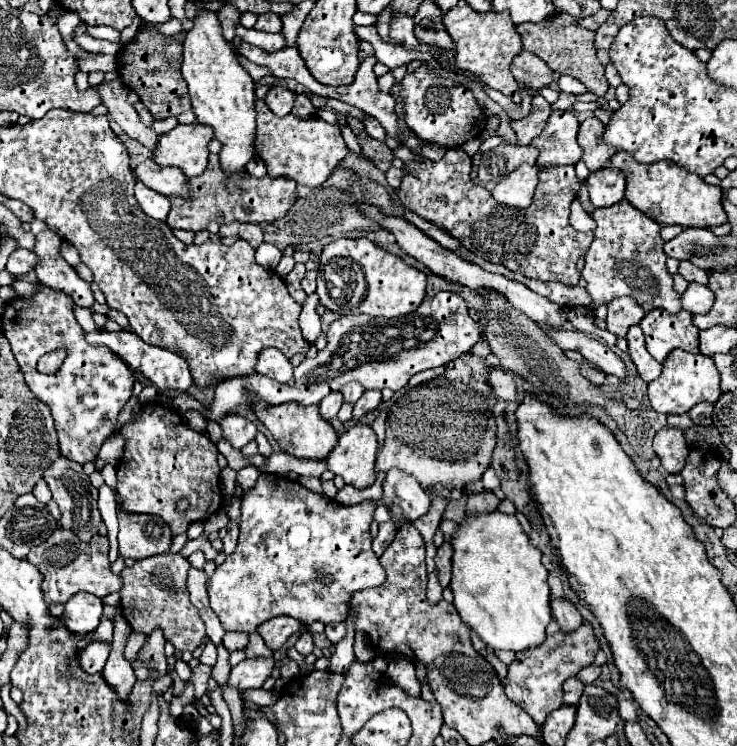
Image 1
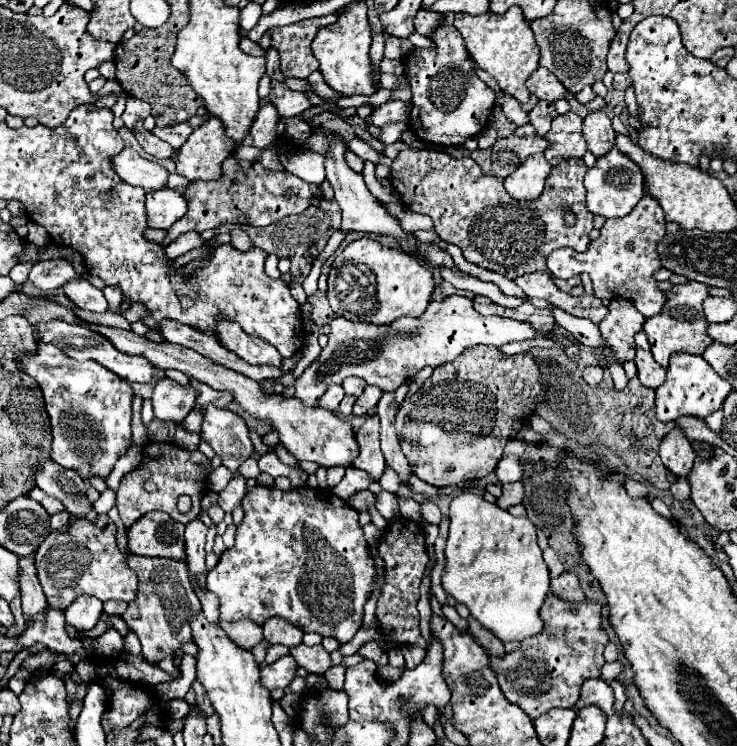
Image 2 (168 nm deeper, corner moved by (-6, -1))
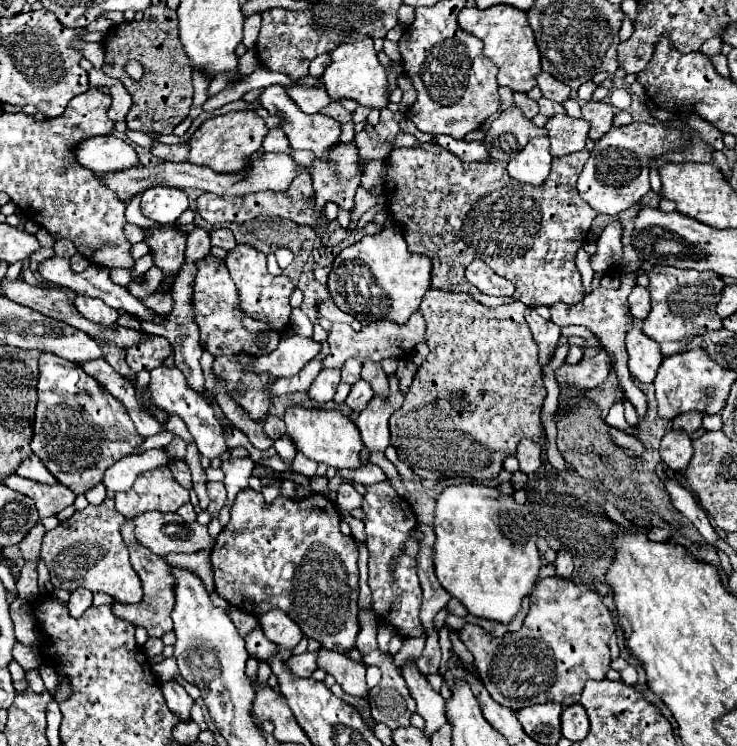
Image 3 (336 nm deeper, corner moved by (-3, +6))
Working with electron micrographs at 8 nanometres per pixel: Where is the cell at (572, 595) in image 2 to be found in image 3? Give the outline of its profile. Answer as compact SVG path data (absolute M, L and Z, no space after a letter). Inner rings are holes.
M563 548L557 552L555 568L557 568L557 576L561 576L561 578L569 578L573 572L573 558Z

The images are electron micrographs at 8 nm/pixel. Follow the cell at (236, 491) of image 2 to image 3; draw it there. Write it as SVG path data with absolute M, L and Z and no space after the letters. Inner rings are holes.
M207 482L207 494L209 494L209 506L207 506L207 512L211 514L213 520L217 520L215 512L219 512L223 506L225 506L225 500L227 500L227 492L225 492L225 486L221 482Z

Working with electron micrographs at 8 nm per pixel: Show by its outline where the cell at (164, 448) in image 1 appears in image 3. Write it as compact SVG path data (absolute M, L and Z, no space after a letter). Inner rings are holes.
M167 466L141 472L131 490L115 494L115 506L125 518L151 510L177 512L185 502L189 502L189 492L175 482Z

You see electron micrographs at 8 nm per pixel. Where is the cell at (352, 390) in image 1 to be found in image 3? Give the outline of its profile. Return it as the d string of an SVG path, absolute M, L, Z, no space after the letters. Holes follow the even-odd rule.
M349 358L343 368L341 368L341 382L345 384L355 384L359 380L359 374L361 374L361 362L357 362L357 358Z

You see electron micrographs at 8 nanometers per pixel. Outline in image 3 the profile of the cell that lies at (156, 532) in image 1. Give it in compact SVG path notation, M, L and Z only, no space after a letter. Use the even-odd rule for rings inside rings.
M145 512L135 522L135 538L155 554L197 552L209 548L211 536L207 526L185 522L177 512Z

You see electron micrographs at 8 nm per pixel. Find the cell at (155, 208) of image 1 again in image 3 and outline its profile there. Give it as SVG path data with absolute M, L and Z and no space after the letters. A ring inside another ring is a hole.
M149 188L141 196L141 212L157 224L175 224L187 210L187 194L177 188Z

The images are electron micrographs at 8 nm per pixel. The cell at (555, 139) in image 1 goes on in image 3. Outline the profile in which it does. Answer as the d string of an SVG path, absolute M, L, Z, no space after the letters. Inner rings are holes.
M557 114L549 118L545 124L549 130L549 140L551 140L551 154L553 156L567 156L573 152L579 152L585 148L587 132L589 132L589 122L587 120L575 120L567 114Z

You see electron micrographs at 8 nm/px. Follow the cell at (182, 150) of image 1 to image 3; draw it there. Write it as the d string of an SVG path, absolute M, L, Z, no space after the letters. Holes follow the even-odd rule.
M227 112L223 116L211 118L201 124L201 128L193 134L189 146L189 162L207 166L219 174L229 174L229 172L241 172L247 168L249 160L253 158L255 152L261 150L263 138L269 132L265 120L257 116L255 112Z

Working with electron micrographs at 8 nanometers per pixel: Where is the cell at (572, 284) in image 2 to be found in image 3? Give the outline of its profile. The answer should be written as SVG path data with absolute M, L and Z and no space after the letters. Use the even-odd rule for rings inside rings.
M421 144L419 148L399 148L387 158L387 178L385 178L385 196L387 212L393 216L395 224L401 228L403 238L411 252L425 254L433 262L431 282L433 288L445 292L469 292L477 302L493 308L509 300L523 302L525 306L551 306L555 302L581 302L583 286L581 274L575 264L577 250L587 240L597 212L577 194L577 178L589 158L589 150L581 150L563 158L553 158L553 168L547 180L541 186L521 184L509 178L507 170L497 164L481 162L463 162L449 150L435 144ZM471 260L483 260L489 264L495 274L507 278L515 286L511 298L493 298L481 294L473 284L465 280L465 268Z

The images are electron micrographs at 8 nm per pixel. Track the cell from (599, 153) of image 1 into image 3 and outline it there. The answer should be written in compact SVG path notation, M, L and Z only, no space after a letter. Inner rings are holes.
M591 100L591 102L585 102L581 106L581 110L583 110L583 118L591 124L589 138L597 142L613 126L611 124L613 122L613 116L615 116L613 106L607 104L607 102L595 102L595 100Z

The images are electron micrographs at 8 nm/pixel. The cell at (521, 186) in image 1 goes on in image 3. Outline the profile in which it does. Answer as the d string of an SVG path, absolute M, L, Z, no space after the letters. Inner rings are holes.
M537 136L531 138L531 142L509 162L507 172L511 178L523 184L539 186L549 176L551 160L553 156L549 154L549 138Z

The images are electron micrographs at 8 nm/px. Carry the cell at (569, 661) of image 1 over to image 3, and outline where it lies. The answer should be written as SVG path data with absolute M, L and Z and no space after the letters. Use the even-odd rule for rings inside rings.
M555 576L535 584L529 614L517 632L495 638L473 624L465 624L459 632L461 642L475 656L487 692L505 708L519 710L541 702L577 704L585 682L603 680L609 670L607 642L615 632L611 612L585 584L563 580Z

